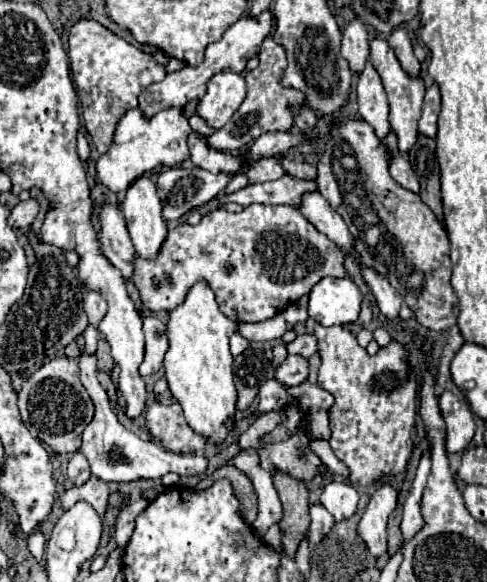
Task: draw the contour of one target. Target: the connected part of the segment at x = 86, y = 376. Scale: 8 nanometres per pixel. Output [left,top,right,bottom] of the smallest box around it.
[80,356,206,482]

